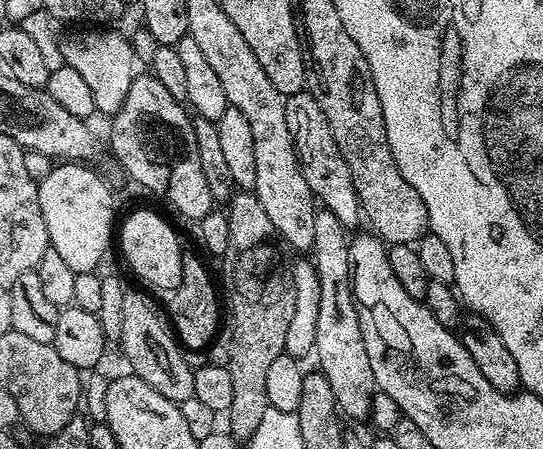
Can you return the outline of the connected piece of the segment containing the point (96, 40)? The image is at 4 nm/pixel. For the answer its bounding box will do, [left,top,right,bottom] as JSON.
[62,29,137,117]

